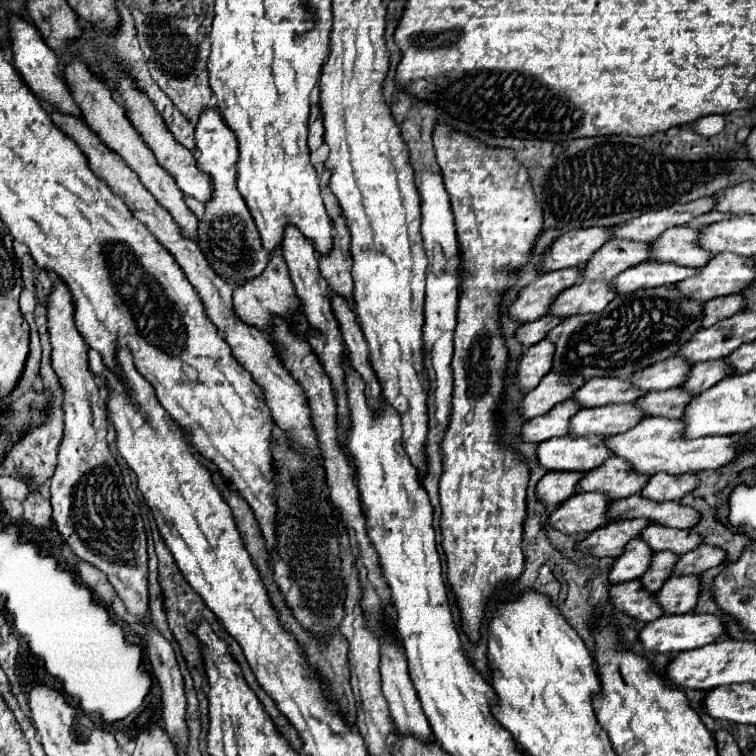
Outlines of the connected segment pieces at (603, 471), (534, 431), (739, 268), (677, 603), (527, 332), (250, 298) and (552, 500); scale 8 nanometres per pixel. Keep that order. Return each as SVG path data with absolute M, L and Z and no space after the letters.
M617 456L607 458L601 466L585 472L577 482L577 492L603 492L611 500L619 500L623 496L639 494L641 486L647 482L647 476L639 476L623 464Z
M565 400L557 406L553 406L547 414L535 416L521 424L521 438L527 442L543 442L553 436L563 436L569 430L569 416L579 410L579 404Z
M721 252L715 254L705 266L697 268L695 276L681 280L673 288L697 302L707 302L715 296L737 294L755 280L751 264L753 262L747 256Z
M671 576L665 580L655 600L663 614L685 614L691 612L697 602L699 578L697 576Z
M541 316L539 320L533 320L533 322L525 322L517 328L515 332L515 338L523 344L523 346L531 346L531 344L537 344L539 340L543 340L547 336L547 332L551 328L555 328L563 318L557 318L557 316Z
M279 252L271 254L265 270L259 276L255 276L255 280L247 280L243 286L235 286L235 290L233 290L235 310L239 312L239 316L243 316L243 320L247 320L247 324L255 324L263 332L269 332L271 316L287 318L287 312L291 312L291 308L295 308L295 298L297 298L297 294L295 294L291 278L289 278L287 264Z
M547 472L535 486L537 500L547 506L557 506L575 494L575 480L579 480L581 472Z

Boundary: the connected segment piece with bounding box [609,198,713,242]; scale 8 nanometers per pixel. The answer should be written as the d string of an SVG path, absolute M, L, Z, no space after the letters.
M699 198L687 204L671 204L661 210L651 210L645 212L643 216L631 218L627 222L611 226L613 238L619 240L639 240L639 242L651 242L659 234L663 234L671 226L687 224L693 216L699 216L703 212L709 212L711 208L711 198Z

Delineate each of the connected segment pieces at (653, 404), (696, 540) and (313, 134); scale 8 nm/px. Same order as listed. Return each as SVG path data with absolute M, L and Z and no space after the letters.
M673 388L673 390L663 390L663 392L647 392L641 398L637 398L633 404L645 416L681 418L683 408L687 406L687 400L691 400L691 394L679 392L679 388Z
M651 524L643 528L641 538L647 542L647 546L653 552L669 550L675 554L689 552L691 548L697 548L701 544L701 536L691 530L677 530L677 528L665 528L659 524Z
M315 100L309 114L309 150L317 150L323 144L323 112L321 102Z

